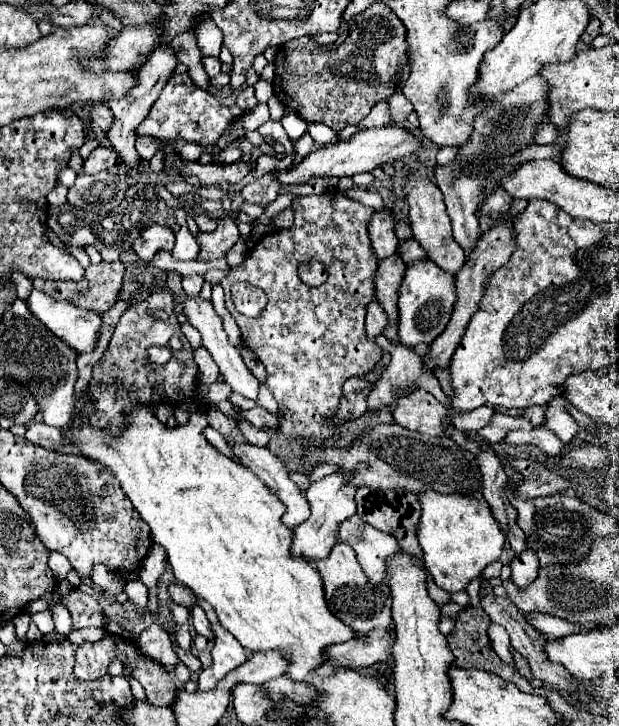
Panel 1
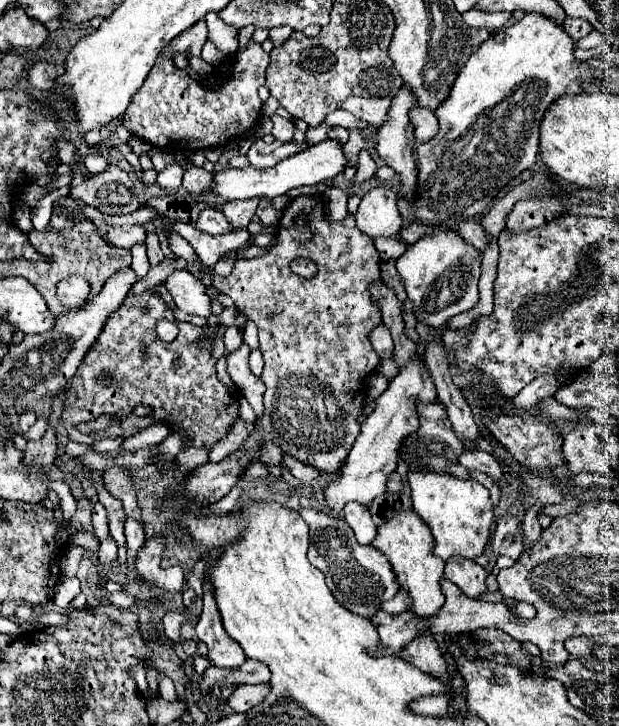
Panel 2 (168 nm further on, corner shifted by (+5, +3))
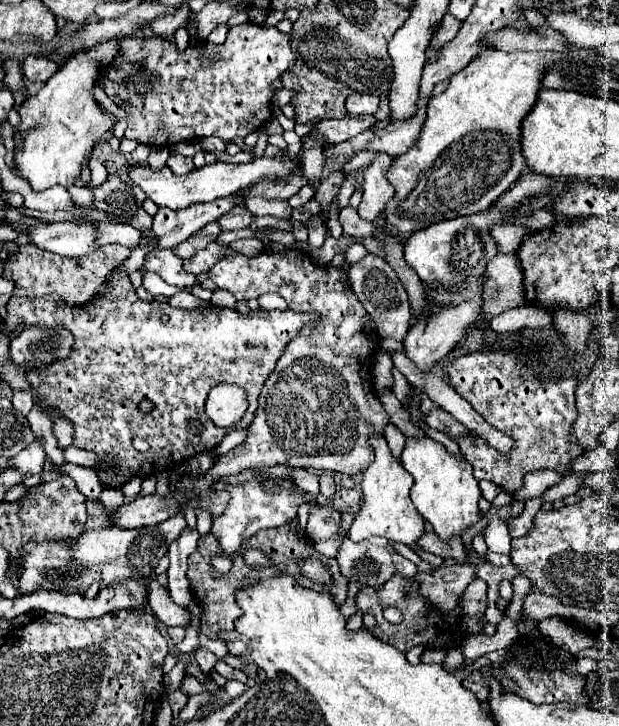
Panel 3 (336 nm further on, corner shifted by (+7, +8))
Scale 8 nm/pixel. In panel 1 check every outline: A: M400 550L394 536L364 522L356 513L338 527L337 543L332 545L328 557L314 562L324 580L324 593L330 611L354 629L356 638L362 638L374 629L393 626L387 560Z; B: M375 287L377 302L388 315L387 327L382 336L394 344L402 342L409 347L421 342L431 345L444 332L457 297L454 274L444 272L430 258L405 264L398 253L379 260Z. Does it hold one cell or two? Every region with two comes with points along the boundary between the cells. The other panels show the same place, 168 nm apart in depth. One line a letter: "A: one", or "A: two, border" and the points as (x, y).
A: two, border (337, 542), (345, 541), (353, 549), (359, 565), (370, 580), (386, 583)
B: two, border (407, 264), (399, 284), (396, 303), (398, 312), (397, 334), (400, 341)

